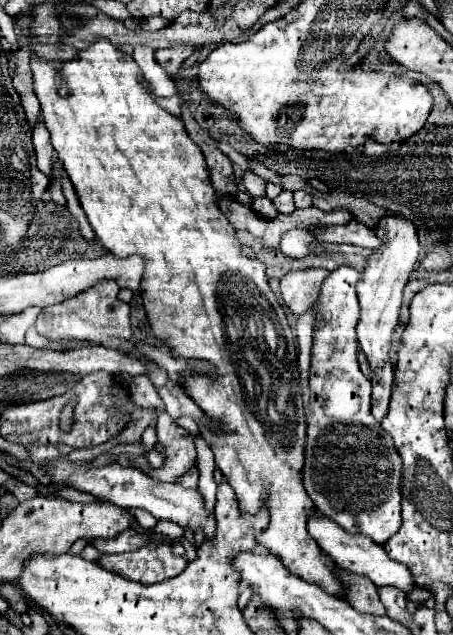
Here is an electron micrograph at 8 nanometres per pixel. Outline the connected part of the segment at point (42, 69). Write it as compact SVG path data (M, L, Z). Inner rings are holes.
M101 38L97 40L91 48L83 50L77 54L77 60L71 62L45 62L39 58L31 60L31 68L33 68L33 80L35 80L35 92L37 98L41 102L41 118L51 134L51 146L57 152L57 158L61 160L67 176L71 178L77 198L81 202L81 208L85 210L89 224L93 226L97 240L103 244L103 248L107 248L111 254L119 256L119 258L127 258L127 256L141 256L145 260L145 272L143 272L143 290L141 290L141 298L143 298L143 306L147 312L147 320L149 326L155 334L155 338L159 338L165 346L171 348L173 354L179 354L179 358L203 358L207 362L211 362L215 366L215 378L203 378L203 374L191 374L191 378L183 378L183 388L187 390L187 394L195 400L195 404L207 414L207 418L211 418L211 422L215 424L211 426L199 426L201 436L207 440L209 448L215 454L215 466L221 470L221 474L225 476L225 480L231 484L231 488L237 494L239 500L239 508L245 514L257 514L261 508L269 510L269 524L263 532L257 534L257 542L263 544L271 554L275 554L277 558L281 558L281 562L299 578L303 578L305 582L317 584L319 588L323 588L325 592L337 596L337 598L345 598L345 586L339 580L339 566L319 550L317 542L309 536L307 532L307 518L311 518L311 514L319 516L315 510L315 504L311 502L309 494L303 488L303 466L305 466L305 438L307 438L307 422L305 422L305 412L303 412L303 396L301 396L301 386L299 386L299 370L297 370L297 346L293 340L293 332L289 330L287 324L287 316L285 316L285 308L279 304L277 296L273 294L273 290L269 288L267 282L267 274L265 274L265 264L259 262L255 258L255 254L245 248L237 236L235 236L235 228L229 224L229 220L223 216L217 198L215 198L215 188L211 184L211 176L207 172L207 164L203 158L201 148L189 138L189 134L185 132L183 122L169 114L167 110L163 110L161 106L155 104L155 100L151 98L151 94L147 94L143 90L143 86L139 84L141 78L141 70L135 64L135 60L131 56L125 56L117 46L113 46L109 40ZM55 76L61 76L63 80L67 80L69 88L71 88L71 96L69 98L61 98L55 86Z

